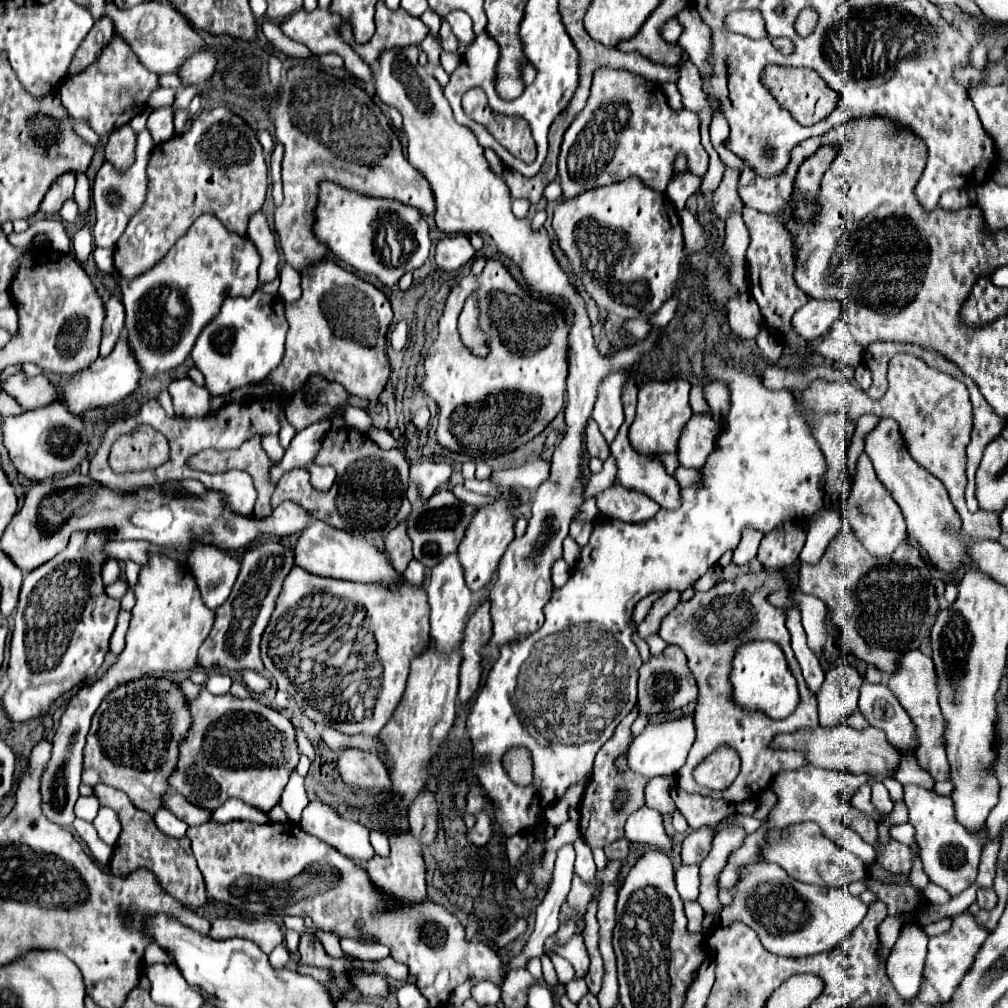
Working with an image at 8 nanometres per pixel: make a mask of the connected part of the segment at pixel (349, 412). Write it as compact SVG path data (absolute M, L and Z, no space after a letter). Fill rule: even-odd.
M345 406L339 416L345 420L347 426L351 426L351 428L355 428L359 432L367 432L369 426L371 426L369 414L365 410L361 410L361 408L355 408L355 406Z

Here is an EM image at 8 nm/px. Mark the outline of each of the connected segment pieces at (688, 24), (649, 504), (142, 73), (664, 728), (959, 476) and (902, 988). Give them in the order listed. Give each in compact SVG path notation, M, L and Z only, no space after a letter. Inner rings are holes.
M685 8L677 14L679 24L683 26L683 34L679 36L677 44L687 52L689 60L699 68L702 79L711 76L711 68L705 64L707 56L711 54L711 30L703 26L695 8Z
M613 484L597 494L597 508L611 518L619 518L625 522L645 522L653 518L661 506L645 494Z
M113 38L107 50L83 74L75 74L59 90L61 104L73 118L87 120L97 134L111 134L147 108L149 94L157 88L157 76L139 64L139 58L121 38Z
M685 716L675 722L665 722L657 726L647 726L641 736L637 736L629 748L629 766L633 772L653 778L663 774L677 774L677 770L685 764L685 758L689 754L689 748L695 740L695 724L693 716Z
M895 354L889 362L889 390L881 400L871 400L863 390L853 388L853 412L847 422L857 420L863 414L873 414L879 418L893 418L905 440L905 446L915 462L939 478L953 504L957 504L957 512L963 518L963 532L971 538L991 538L997 540L1001 536L999 516L979 510L971 514L965 506L965 448L969 444L971 434L971 402L967 386L939 370L929 368L923 360L913 354ZM923 406L923 408L921 408ZM923 410L923 412L921 412ZM923 414L923 416L921 416Z
M911 924L901 930L897 944L887 960L887 976L895 992L905 1000L913 1000L919 992L921 972L927 954L927 936L923 926Z

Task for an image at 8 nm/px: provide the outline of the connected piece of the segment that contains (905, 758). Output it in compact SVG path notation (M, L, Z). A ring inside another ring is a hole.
M899 752L899 754L901 754L901 758L899 758L899 766L893 772L893 778L897 782L901 782L903 786L905 784L917 784L917 786L923 786L923 788L931 790L933 788L933 778L929 776L929 772L925 772L917 764L913 752Z

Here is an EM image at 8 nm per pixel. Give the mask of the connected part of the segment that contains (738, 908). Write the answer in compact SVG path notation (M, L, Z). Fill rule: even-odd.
M755 862L739 868L739 882L733 890L733 902L731 906L725 906L721 910L721 922L731 924L733 920L745 922L749 928L753 928L759 934L761 944L779 956L787 958L803 958L803 956L813 956L819 952L827 952L835 948L849 932L857 928L857 924L865 918L867 906L857 898L851 896L849 890L841 888L823 888L823 886L809 886L799 880L793 880L783 868L775 864L765 864L765 862Z

